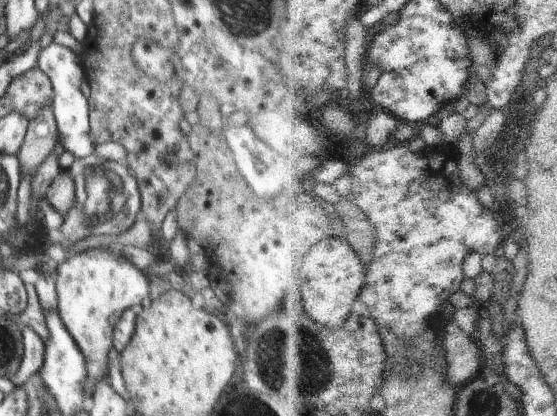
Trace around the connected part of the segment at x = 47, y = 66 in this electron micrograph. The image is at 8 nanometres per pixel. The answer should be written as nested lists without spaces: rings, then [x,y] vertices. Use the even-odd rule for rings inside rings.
[[[52,44],[50,47],[44,45],[39,52],[37,66],[50,78],[52,88],[54,88],[51,107],[57,124],[58,142],[66,148],[66,151],[70,151],[76,159],[88,158],[90,154],[95,152],[95,146],[89,135],[88,100],[80,91],[80,83],[82,78],[85,78],[81,58],[64,45],[55,46]]]

